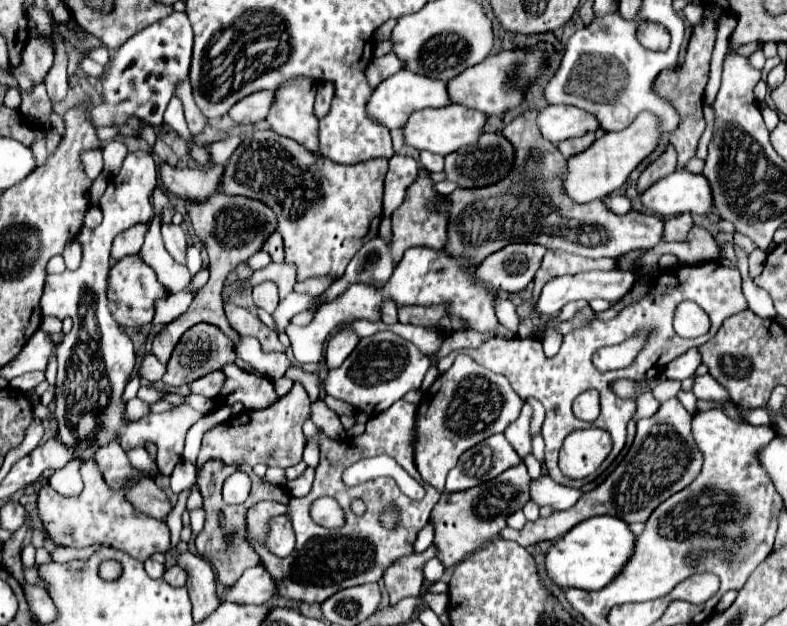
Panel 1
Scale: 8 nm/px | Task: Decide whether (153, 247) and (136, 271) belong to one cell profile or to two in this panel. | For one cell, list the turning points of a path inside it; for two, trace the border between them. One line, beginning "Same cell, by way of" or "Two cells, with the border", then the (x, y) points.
Two cells, with the border (138, 255), (140, 260), (143, 260), (143, 263), (148, 265), (152, 272), (155, 272), (156, 280), (167, 290), (168, 294)

